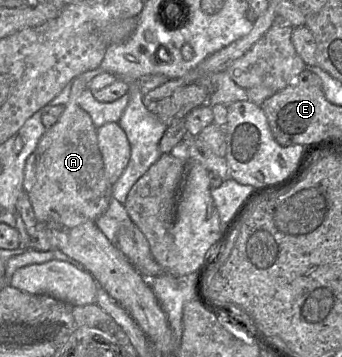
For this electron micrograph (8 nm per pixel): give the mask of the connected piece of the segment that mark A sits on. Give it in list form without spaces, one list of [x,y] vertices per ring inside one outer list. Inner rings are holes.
[[[83,76],[74,78],[70,101],[58,121],[46,129],[35,150],[36,179],[28,192],[39,224],[59,216],[60,212],[74,212],[95,221],[109,207],[111,188],[105,177],[104,163],[98,146],[97,128],[89,114],[76,104],[77,98],[89,84]]]

